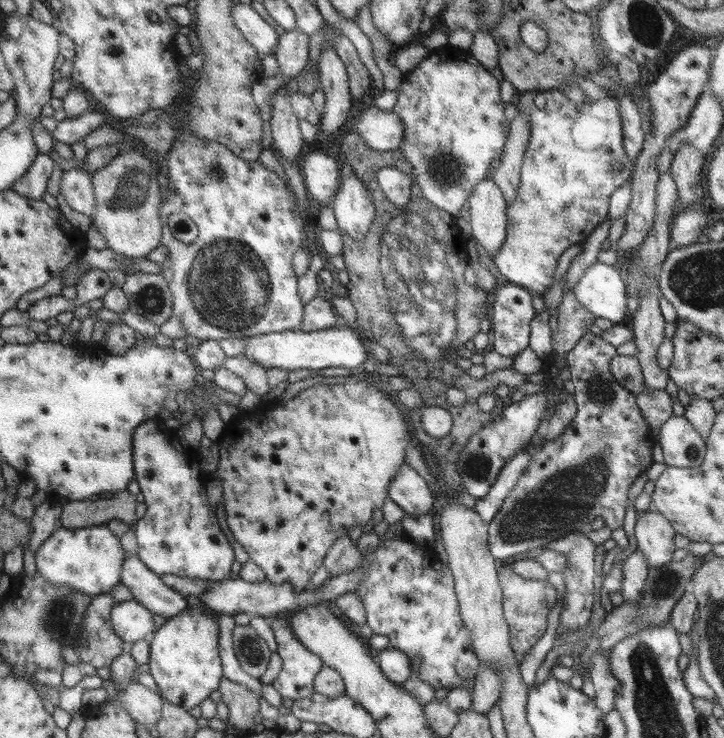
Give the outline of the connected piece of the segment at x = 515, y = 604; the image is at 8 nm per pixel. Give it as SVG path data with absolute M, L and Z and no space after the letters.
M502 566L497 571L498 581L503 590L503 615L507 620L511 649L525 656L538 642L546 630L546 621L550 608L556 602L556 589L549 580L525 580L516 574L512 568Z

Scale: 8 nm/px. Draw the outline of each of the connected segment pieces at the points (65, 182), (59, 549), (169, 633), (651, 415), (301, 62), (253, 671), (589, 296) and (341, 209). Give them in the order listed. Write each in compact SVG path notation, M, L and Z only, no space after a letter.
M80 168L70 169L63 173L59 185L71 208L92 219L96 212L96 197L91 173Z
M107 524L90 525L75 529L60 527L35 550L37 572L56 586L70 586L89 595L109 593L120 584L120 573L127 552L119 536Z
M189 606L182 614L166 619L166 623L153 633L149 650L149 673L163 700L190 711L208 699L225 678L219 653L217 618L211 619L210 615L200 609Z
M647 388L637 394L637 405L655 437L661 433L661 426L673 415L672 402L665 390Z
M298 27L283 32L274 48L279 72L286 77L296 77L309 62L309 35Z
M236 625L233 630L233 647L242 670L259 679L271 661L271 651L264 638L251 625Z
M596 261L586 269L571 294L596 318L606 318L613 324L627 318L628 292L614 265Z
M350 166L350 175L344 179L330 206L337 218L338 230L362 243L375 217L372 195L362 179Z

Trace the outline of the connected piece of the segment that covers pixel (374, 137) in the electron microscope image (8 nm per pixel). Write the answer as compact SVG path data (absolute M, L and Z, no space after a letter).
M372 104L354 116L353 129L366 144L377 151L400 149L404 140L403 120L394 111L385 111Z

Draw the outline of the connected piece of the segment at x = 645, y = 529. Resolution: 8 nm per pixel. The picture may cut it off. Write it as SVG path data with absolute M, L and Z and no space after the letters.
M647 509L637 516L635 534L637 548L643 552L650 567L673 560L676 532L670 521L657 510Z

